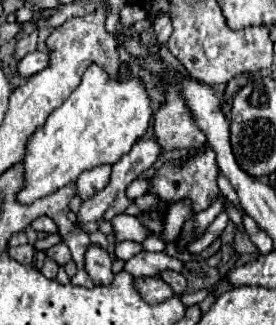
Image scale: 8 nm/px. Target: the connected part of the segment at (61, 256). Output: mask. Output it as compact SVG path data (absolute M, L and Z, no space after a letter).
M58 243L58 245L54 245L54 247L50 247L48 251L46 251L46 255L48 257L52 257L60 267L62 265L66 265L72 257L70 257L70 249L64 245L64 243Z

